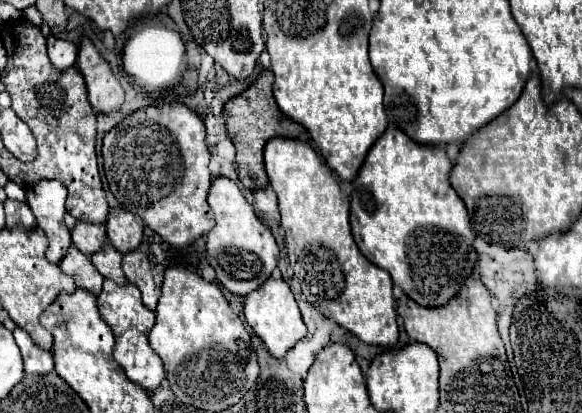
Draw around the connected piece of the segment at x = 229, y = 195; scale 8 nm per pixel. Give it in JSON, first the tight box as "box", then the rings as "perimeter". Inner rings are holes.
{"box":[207,178,279,296],"perimeter":[[[215,178],[209,190],[209,206],[215,212],[215,228],[207,234],[207,262],[217,272],[217,280],[229,292],[247,296],[257,290],[277,268],[279,246],[271,230],[255,216],[239,186],[229,178]]]}

